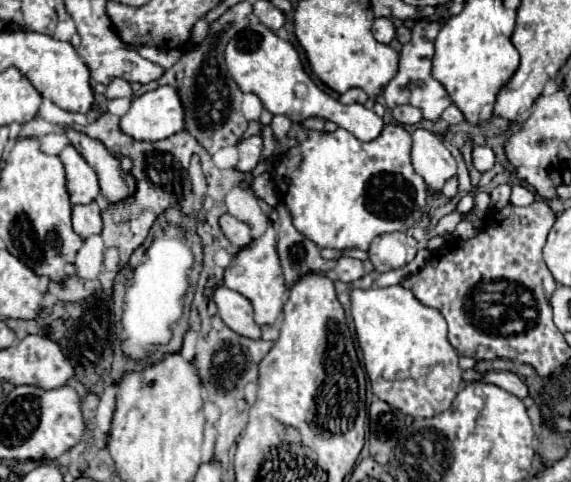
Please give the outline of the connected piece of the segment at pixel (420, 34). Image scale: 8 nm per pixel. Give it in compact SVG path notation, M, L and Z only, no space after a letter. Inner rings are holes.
M428 18L418 20L416 26L412 28L412 40L408 44L404 44L404 48L400 52L400 68L398 68L398 74L394 76L394 80L384 90L384 100L386 100L386 106L388 108L396 108L396 106L402 106L402 104L410 104L410 106L420 108L422 110L422 116L426 120L434 122L452 104L446 88L438 80L434 80L430 76L432 56L434 56L434 40L436 40L438 30L440 30L440 24L438 22L432 22Z

